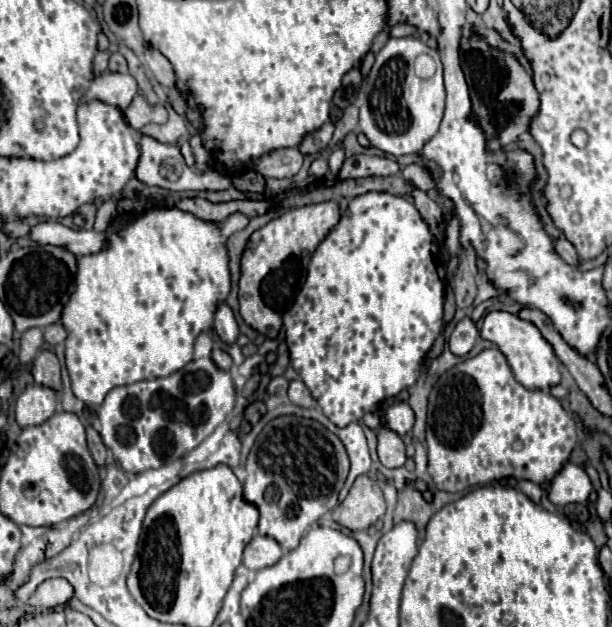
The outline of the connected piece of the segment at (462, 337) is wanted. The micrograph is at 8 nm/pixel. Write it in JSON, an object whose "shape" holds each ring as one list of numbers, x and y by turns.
{"shape":[[464,317,462,321,458,321,458,325,454,327,450,339,448,339,448,345,450,345,450,351,458,357,464,357,476,343,478,339,478,329,474,325,474,321,470,317]]}

